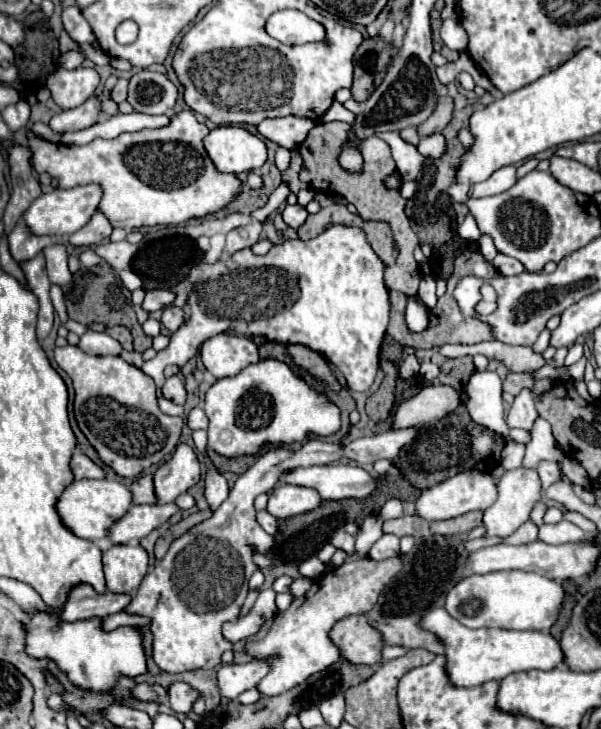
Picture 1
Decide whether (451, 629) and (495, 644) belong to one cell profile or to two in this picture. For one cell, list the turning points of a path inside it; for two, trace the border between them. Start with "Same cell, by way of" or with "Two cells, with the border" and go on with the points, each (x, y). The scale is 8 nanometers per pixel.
Same cell, by way of (467, 639), (493, 653)

